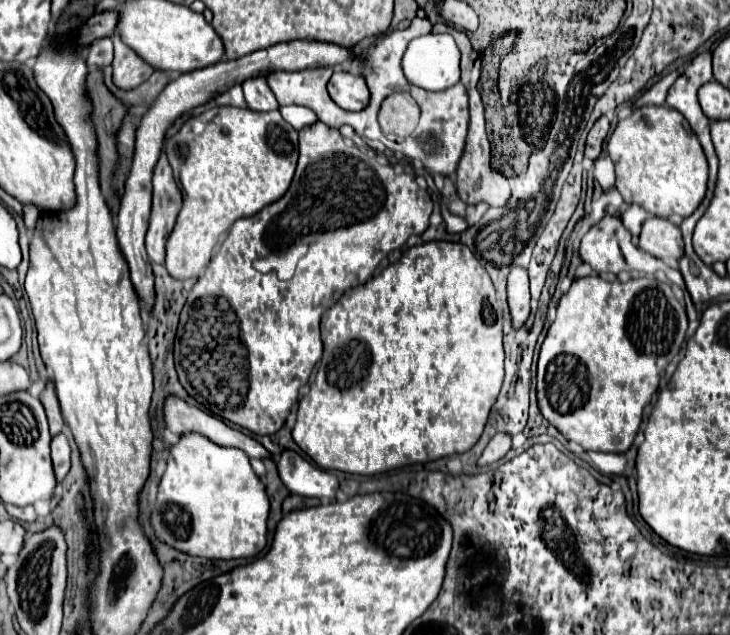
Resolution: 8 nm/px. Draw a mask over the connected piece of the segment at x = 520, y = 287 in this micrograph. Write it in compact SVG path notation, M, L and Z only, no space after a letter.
M513 267L507 279L507 303L511 313L511 325L523 327L529 317L529 275L521 267Z

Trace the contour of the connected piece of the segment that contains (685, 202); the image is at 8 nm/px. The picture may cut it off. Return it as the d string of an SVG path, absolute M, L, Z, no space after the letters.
M667 105L639 107L627 119L621 119L607 141L607 151L611 161L615 163L615 173L617 173L615 187L621 193L623 201L629 205L631 203L641 205L649 215L663 217L680 228L675 216L691 215L705 197L709 175L707 175L707 159L703 147L697 135L691 131L685 117Z

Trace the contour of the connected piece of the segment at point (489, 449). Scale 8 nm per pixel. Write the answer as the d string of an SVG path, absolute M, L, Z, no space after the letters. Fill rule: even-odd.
M495 435L489 445L485 447L481 459L479 459L479 465L491 465L491 463L497 463L499 459L503 459L511 449L511 435Z

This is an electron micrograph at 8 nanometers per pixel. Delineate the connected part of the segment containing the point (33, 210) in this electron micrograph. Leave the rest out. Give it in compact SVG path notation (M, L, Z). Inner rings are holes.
M23 205L24 223L29 229L29 233L35 229L37 219L39 219L40 212L35 205Z

